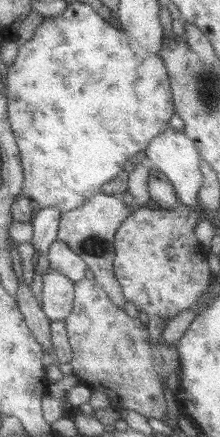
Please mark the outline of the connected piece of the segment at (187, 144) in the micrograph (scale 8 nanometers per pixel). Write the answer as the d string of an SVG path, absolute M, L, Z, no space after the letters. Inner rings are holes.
M167 127L159 136L155 136L144 151L153 166L159 169L172 182L180 203L195 208L200 205L199 189L202 185L202 174L199 168L201 157L193 142L185 136L183 131Z

